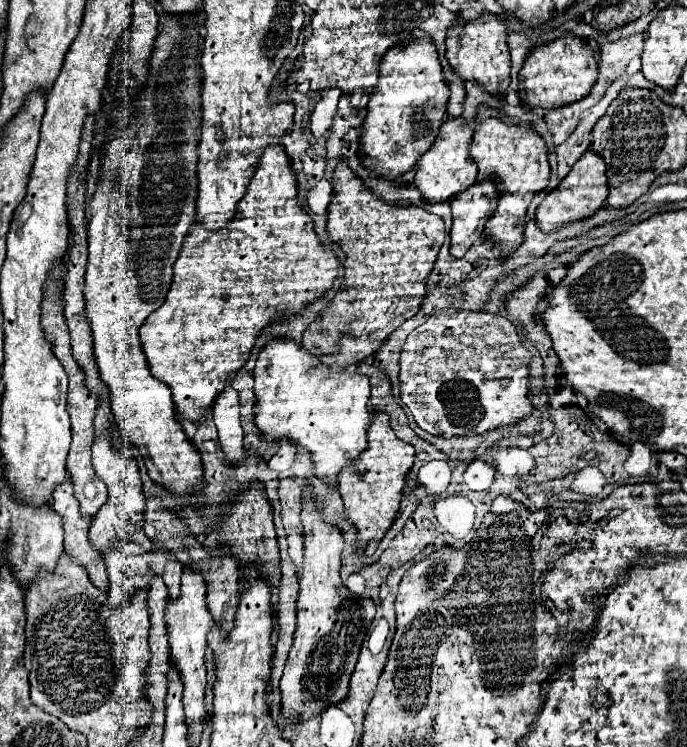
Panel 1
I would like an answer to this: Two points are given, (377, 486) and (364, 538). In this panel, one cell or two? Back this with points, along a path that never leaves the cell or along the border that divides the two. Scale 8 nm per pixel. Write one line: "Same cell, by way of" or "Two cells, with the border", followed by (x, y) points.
Same cell, by way of (369, 534)

